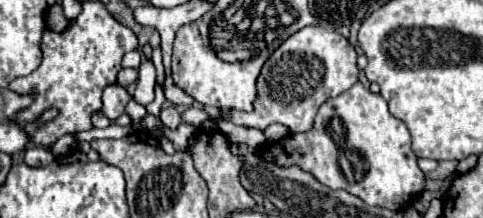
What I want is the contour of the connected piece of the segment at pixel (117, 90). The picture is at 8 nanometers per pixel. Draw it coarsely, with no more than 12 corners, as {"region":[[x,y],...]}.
{"region":[[121,84],[103,90],[103,112],[115,120],[133,96]]}

